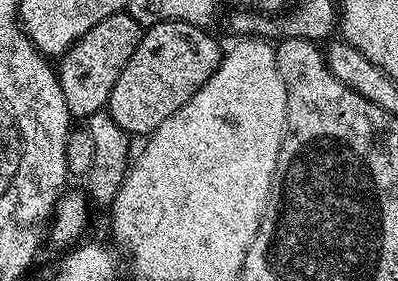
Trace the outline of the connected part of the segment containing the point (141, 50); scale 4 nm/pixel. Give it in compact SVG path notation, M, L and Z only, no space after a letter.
M163 20L153 21L145 29L134 56L130 56L130 64L122 68L122 76L118 76L118 84L114 84L108 97L106 113L114 120L114 124L118 124L118 128L122 128L129 136L153 134L158 127L166 124L166 120L170 120L170 116L174 116L174 112L178 112L178 108L182 108L182 104L189 102L204 87L219 69L222 59L222 49L207 33L209 31L205 27L194 23Z

